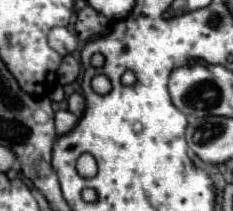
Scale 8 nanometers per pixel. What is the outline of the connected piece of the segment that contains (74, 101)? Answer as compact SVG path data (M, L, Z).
M73 93L73 95L67 99L67 105L69 105L69 111L71 111L73 115L81 117L81 113L83 113L83 109L85 109L85 101L83 101L81 93Z

